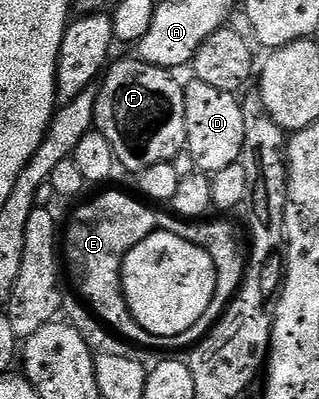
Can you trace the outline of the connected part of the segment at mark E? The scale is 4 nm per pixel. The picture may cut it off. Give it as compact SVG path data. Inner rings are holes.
M108 191L97 199L89 201L72 215L68 223L68 232L63 232L62 243L68 246L66 275L72 278L75 294L92 309L92 314L111 329L117 336L123 337L141 347L154 349L154 337L134 321L126 305L124 289L120 286L120 270L124 267L124 258L146 237L156 231L183 232L185 220L175 214L163 215L163 210L153 209L147 202L141 201L135 194L123 195L120 191Z

